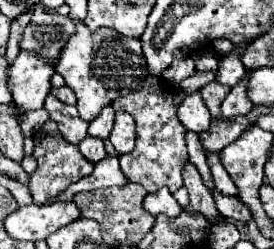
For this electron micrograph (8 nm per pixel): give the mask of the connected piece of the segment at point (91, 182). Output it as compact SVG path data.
M105 157L95 165L95 171L91 177L81 179L79 183L71 185L65 193L59 195L59 201L71 201L75 193L87 191L87 189L99 189L99 187L111 187L111 185L123 185L127 183L127 177L119 169L119 157Z

